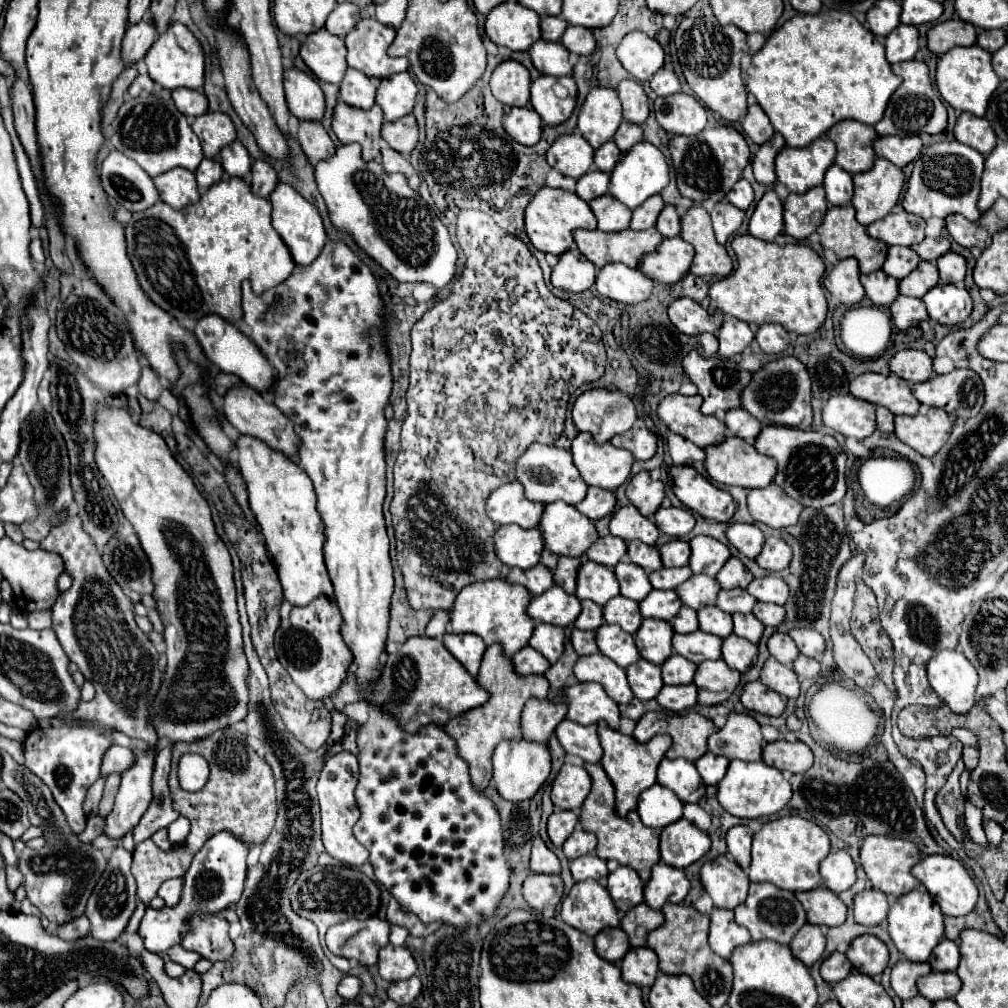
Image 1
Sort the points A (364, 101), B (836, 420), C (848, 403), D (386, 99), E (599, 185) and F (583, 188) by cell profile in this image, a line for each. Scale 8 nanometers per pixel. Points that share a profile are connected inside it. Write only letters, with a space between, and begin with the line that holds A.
A
B C
D
E F

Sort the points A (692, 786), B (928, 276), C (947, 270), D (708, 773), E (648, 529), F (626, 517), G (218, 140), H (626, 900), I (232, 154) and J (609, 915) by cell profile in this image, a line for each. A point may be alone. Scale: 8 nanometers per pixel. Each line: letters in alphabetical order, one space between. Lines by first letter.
A
B
C
D
E F
G
H
I
J

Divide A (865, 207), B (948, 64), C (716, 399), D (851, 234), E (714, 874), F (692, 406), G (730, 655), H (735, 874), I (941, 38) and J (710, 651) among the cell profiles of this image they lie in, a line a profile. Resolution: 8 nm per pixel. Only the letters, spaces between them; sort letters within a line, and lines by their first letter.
A
B
C
D
E H
F
G
I
J

